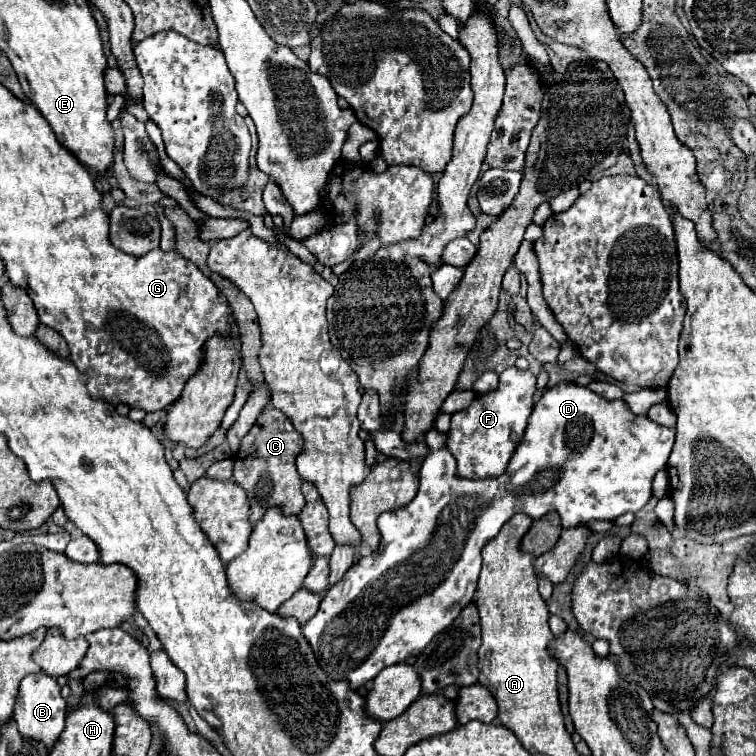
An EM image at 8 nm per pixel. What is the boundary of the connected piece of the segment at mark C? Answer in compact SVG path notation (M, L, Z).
M265 408L249 434L243 436L241 448L235 454L233 480L245 488L251 500L251 522L257 522L265 510L273 506L281 506L287 516L301 512L305 498L301 492L301 476L295 468L295 458L301 450L303 436L293 428L291 420L275 408Z

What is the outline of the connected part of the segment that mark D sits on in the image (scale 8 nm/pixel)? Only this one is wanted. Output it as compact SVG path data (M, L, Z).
M561 382L553 388L547 388L541 396L541 400L535 404L531 416L529 416L529 424L525 430L525 436L519 444L519 448L515 450L515 456L511 456L511 464L507 466L507 472L503 476L497 476L495 480L467 480L461 478L457 474L457 460L453 458L453 454L447 450L447 434L439 432L435 426L427 430L425 434L425 442L429 446L429 454L427 460L423 460L421 464L421 482L419 482L419 492L417 496L403 508L397 508L395 512L383 512L377 520L377 528L381 534L381 542L377 552L371 554L371 558L361 558L359 562L355 562L345 576L339 580L339 584L335 584L335 588L329 588L325 592L325 598L321 600L321 606L317 610L317 614L303 626L303 634L309 640L319 666L333 678L333 680L347 680L351 684L353 690L365 686L367 682L371 682L383 668L399 664L411 656L417 656L419 652L423 652L423 648L439 634L443 632L457 616L459 612L473 600L473 594L477 590L477 578L479 578L479 570L481 570L481 548L487 544L487 540L491 540L501 526L517 512L525 512L527 516L531 516L533 520L537 520L539 516L545 516L547 512L559 512L561 516L561 524L563 528L571 528L577 524L585 524L589 520L615 520L617 516L625 514L625 512L639 512L647 500L651 498L651 482L653 476L663 470L667 466L667 458L671 454L671 446L675 440L675 430L673 428L665 428L659 426L655 422L651 422L647 416L635 416L625 400L605 400L603 396L591 392L587 386L579 386L575 382Z

